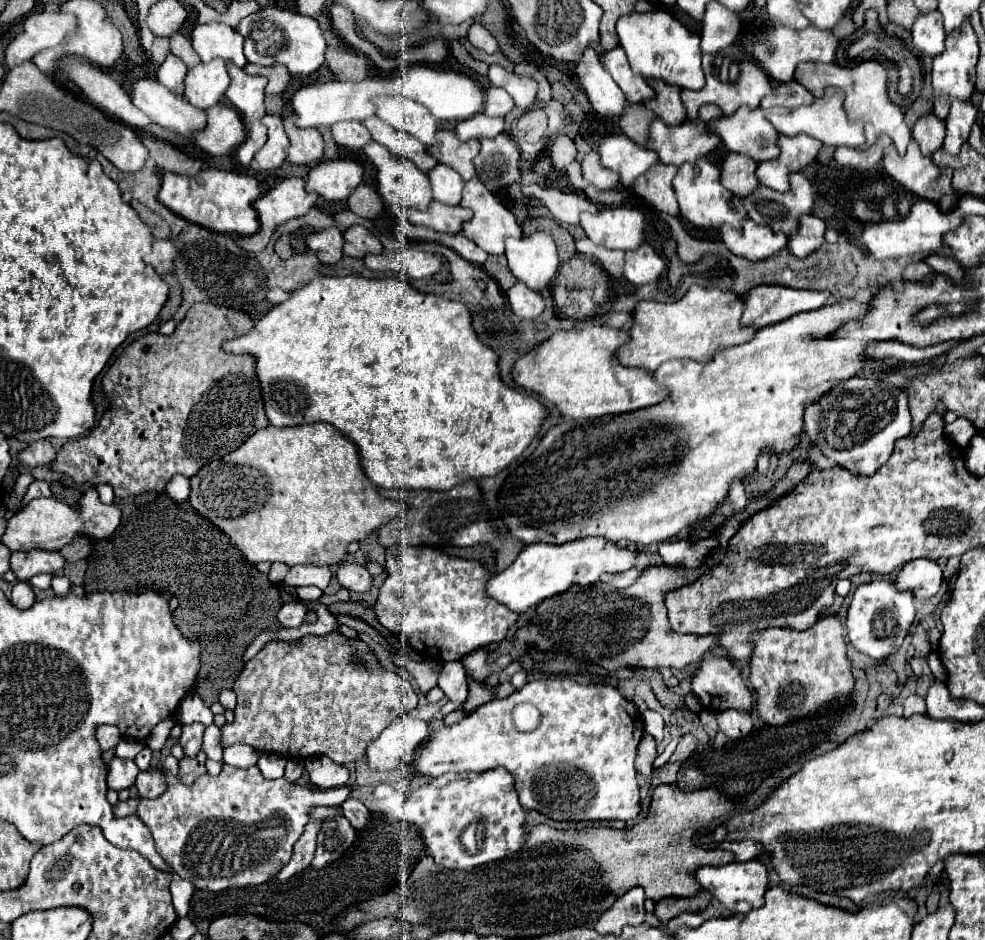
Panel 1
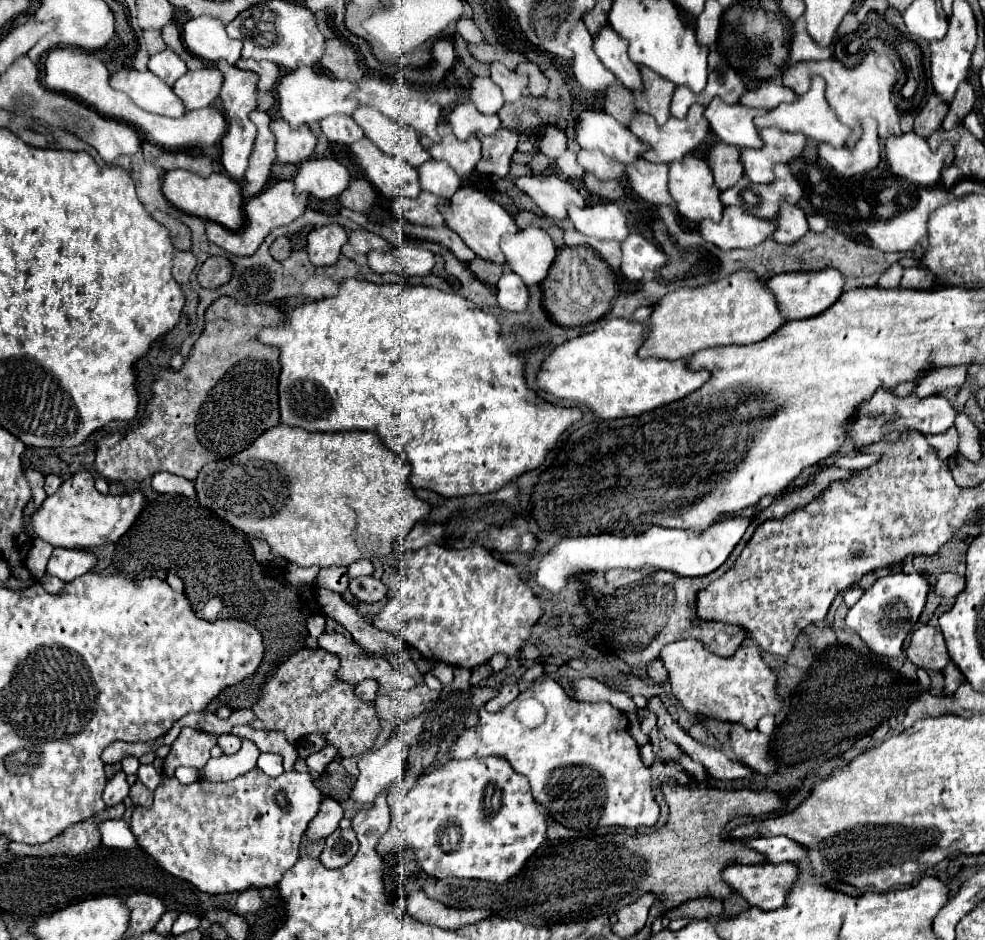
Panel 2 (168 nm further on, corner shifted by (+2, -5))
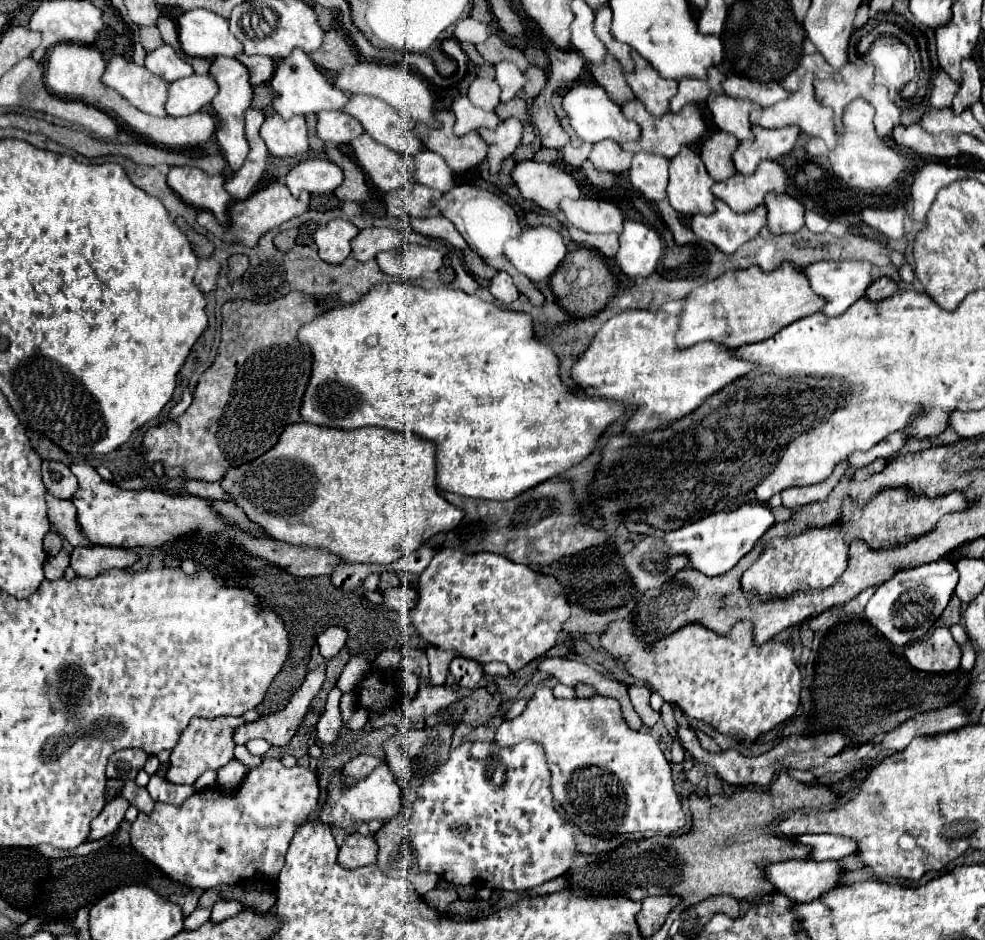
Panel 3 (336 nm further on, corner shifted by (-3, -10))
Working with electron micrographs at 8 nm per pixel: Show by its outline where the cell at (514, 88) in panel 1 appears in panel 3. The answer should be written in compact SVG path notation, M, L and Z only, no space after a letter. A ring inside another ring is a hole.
M507 60L499 62L495 68L497 68L495 80L501 86L501 102L507 102L519 94L519 90L527 82L527 78L513 62L507 62Z

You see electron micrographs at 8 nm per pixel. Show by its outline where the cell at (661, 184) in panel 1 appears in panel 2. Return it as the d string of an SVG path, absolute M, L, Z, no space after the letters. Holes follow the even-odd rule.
M636 159L626 167L632 189L648 203L672 205L668 191L668 163L650 163Z

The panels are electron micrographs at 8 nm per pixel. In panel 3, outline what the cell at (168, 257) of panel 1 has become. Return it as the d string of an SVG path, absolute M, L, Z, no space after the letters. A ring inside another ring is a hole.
M207 258L199 262L199 268L195 272L195 284L207 294L213 292L217 286L217 276L219 276L221 264L215 258Z

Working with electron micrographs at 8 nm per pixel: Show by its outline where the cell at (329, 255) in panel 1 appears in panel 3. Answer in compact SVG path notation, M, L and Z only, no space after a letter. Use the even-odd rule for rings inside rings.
M331 220L317 228L313 238L319 248L321 260L329 264L341 264L351 254L351 242L359 234L359 228L349 220Z

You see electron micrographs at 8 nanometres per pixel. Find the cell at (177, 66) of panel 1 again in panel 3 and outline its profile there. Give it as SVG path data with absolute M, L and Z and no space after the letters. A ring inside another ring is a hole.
M163 44L149 52L145 58L145 66L165 82L173 82L193 74L193 68L169 44Z

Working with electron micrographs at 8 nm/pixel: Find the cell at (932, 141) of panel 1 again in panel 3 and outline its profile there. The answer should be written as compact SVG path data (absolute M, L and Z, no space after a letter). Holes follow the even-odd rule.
M939 70L937 78L933 80L933 90L931 90L931 104L941 108L941 106L947 106L951 104L955 92L957 92L957 86L955 80L951 80L943 70Z

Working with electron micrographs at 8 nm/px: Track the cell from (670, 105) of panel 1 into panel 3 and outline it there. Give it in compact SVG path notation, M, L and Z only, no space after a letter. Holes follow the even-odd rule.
M635 50L631 52L631 58L635 62L635 70L625 72L627 84L631 86L635 98L641 100L653 116L663 116L669 110L671 96L677 94L677 80L661 78Z

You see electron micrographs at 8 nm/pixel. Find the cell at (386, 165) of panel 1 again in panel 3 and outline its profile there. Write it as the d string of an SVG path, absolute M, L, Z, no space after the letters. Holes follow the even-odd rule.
M367 132L351 140L351 148L363 172L383 192L389 192L413 182L407 158L375 142Z

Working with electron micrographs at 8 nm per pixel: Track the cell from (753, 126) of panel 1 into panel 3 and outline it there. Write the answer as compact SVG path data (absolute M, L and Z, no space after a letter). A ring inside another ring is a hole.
M715 94L707 98L707 106L711 110L717 128L733 134L737 140L753 138L749 112L753 110L755 104L751 104L749 100L735 100L727 94Z

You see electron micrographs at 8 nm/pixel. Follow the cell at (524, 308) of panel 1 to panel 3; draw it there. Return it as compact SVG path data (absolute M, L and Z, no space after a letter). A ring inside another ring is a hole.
M497 272L491 280L489 280L489 292L493 294L495 300L499 300L501 304L511 304L513 300L517 300L519 290L513 284L513 278L507 272Z

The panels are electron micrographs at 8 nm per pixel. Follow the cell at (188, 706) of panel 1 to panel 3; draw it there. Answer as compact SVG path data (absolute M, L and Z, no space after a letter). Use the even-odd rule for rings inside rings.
M249 740L247 742L247 748L251 754L257 754L257 756L265 756L267 750L271 748L271 744L267 740Z

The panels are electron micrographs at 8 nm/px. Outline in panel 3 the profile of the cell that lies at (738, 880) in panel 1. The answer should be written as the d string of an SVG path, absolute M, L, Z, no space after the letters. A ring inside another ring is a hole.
M787 860L769 864L765 872L777 892L787 894L795 902L811 902L823 892L837 888L845 868L837 860Z

